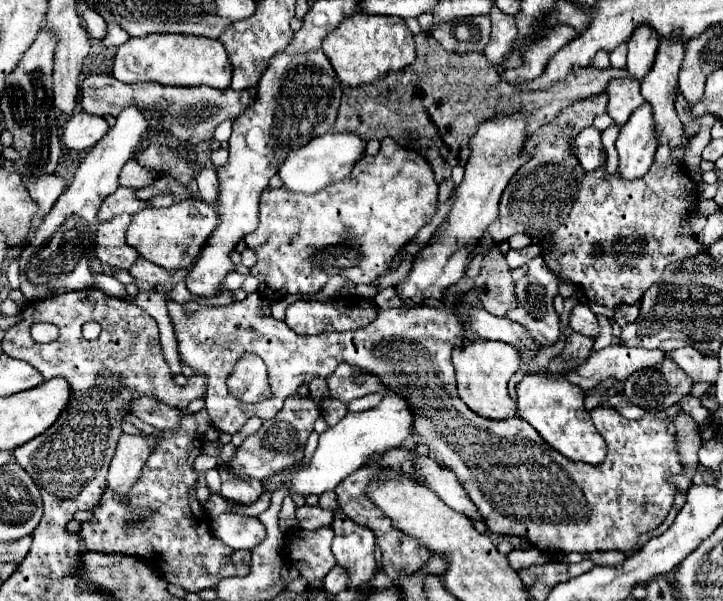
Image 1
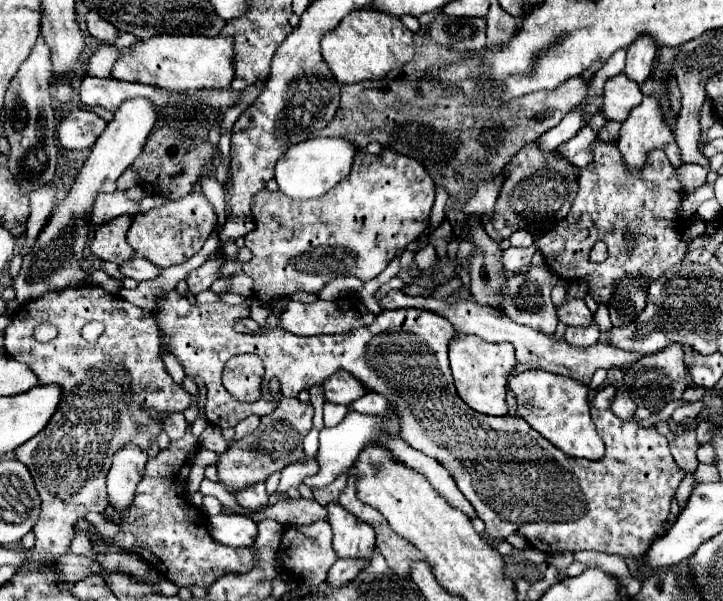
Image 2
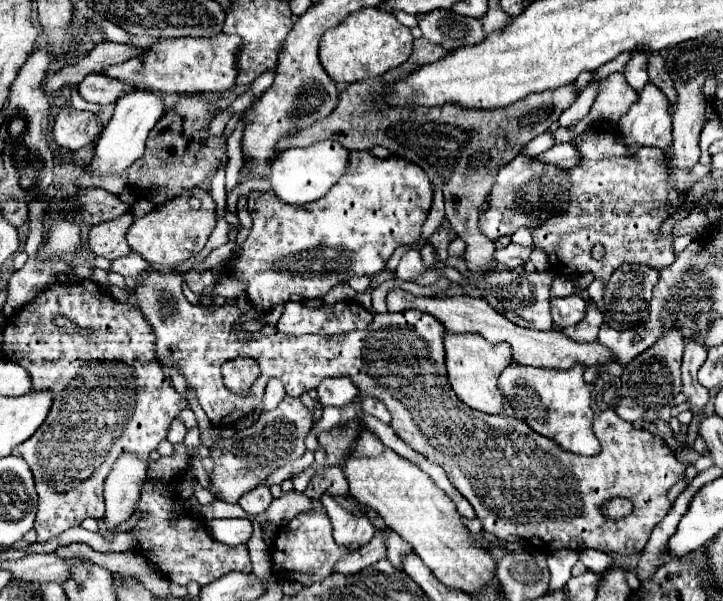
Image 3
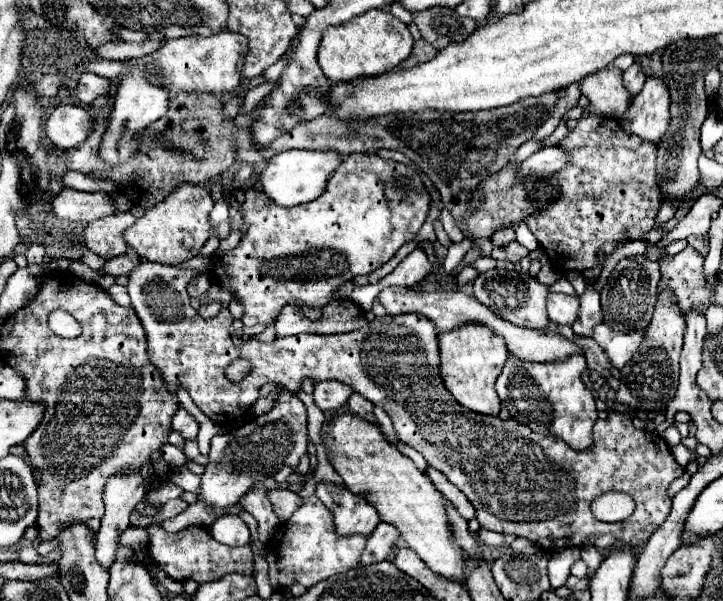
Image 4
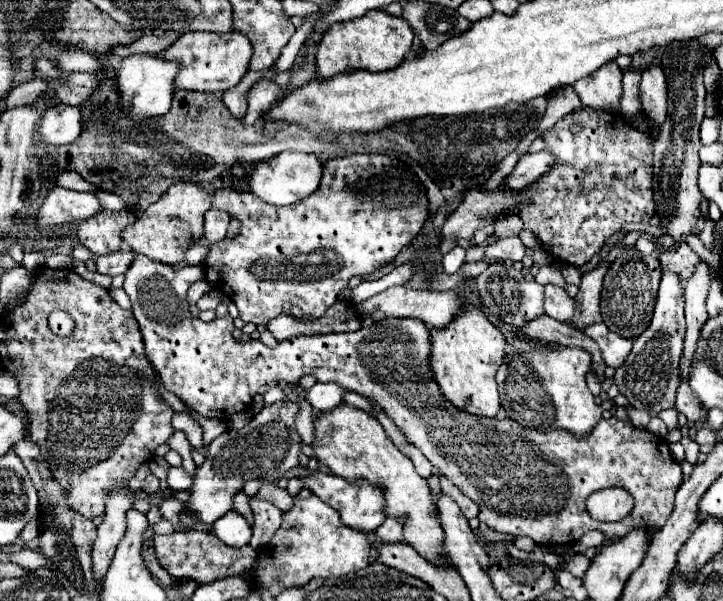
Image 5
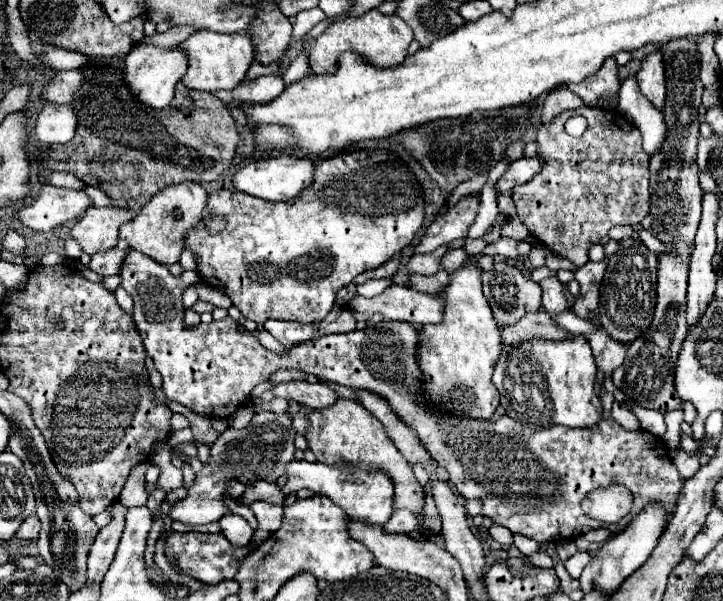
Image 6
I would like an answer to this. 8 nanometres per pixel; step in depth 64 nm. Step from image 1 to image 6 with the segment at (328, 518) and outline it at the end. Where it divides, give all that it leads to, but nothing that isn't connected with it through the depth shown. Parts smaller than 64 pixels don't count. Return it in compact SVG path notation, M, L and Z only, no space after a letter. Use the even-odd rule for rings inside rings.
M258 480L254 486L246 488L244 492L244 498L240 500L242 504L252 504L254 500L266 500L266 502L272 502L272 504L284 504L286 500L286 494L278 488L278 484L270 484L270 482L262 482Z

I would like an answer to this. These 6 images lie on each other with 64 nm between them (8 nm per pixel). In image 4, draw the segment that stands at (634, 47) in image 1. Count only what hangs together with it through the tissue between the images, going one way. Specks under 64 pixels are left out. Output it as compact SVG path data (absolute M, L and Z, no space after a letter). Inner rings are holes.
M634 62L634 64L624 72L624 86L626 86L628 92L632 92L632 96L634 96L634 90L642 90L644 82L646 82L644 70L640 68L638 62Z

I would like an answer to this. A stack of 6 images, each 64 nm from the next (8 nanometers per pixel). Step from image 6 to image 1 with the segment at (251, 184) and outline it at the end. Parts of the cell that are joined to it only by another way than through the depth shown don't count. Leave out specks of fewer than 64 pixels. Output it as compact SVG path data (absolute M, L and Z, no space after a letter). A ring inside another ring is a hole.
M330 132L318 136L316 140L312 140L312 144L306 144L304 148L292 152L292 156L288 156L288 160L280 166L278 174L284 186L292 192L304 192L304 194L318 192L328 184L344 180L352 172L354 164L364 156L364 146L366 142L354 132Z

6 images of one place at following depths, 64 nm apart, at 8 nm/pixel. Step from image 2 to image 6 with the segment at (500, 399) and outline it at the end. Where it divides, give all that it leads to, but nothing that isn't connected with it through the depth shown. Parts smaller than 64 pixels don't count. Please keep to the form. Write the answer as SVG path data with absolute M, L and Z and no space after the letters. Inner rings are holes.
M466 260L460 270L450 274L450 286L442 292L446 300L442 324L428 324L420 330L418 364L424 372L426 400L442 408L448 406L448 414L452 416L488 420L500 404L500 396L492 384L492 372L502 352L502 338L482 294L482 270L472 262L474 260Z

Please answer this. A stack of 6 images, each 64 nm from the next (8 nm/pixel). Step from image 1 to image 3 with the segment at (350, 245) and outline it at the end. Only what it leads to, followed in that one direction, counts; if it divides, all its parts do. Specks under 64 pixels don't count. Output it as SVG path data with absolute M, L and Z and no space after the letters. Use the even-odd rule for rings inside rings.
M350 152L348 172L320 200L296 206L282 202L274 192L252 190L248 208L254 226L242 252L230 260L228 274L248 284L248 298L260 312L286 304L292 294L322 298L352 276L382 272L398 246L420 238L430 204L432 184L414 162L394 154L376 158L370 152Z

